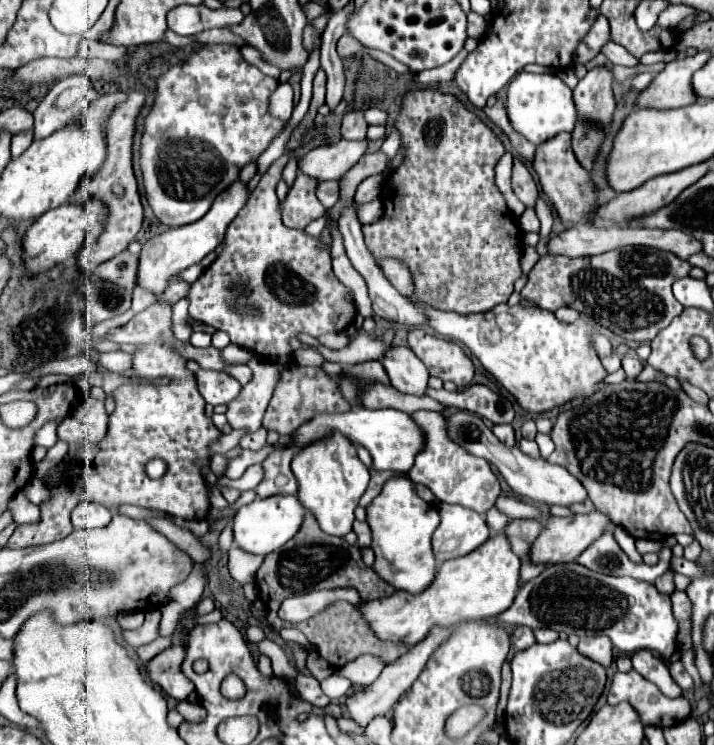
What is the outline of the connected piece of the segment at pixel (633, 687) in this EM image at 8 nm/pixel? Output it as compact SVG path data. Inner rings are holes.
M636 671L616 673L612 679L608 703L618 705L622 701L628 701L634 709L638 709L644 725L656 725L662 729L684 721L692 711L692 705L686 697L664 697L656 685L644 681Z

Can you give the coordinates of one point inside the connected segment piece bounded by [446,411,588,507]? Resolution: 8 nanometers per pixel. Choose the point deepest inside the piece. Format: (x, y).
(537, 479)

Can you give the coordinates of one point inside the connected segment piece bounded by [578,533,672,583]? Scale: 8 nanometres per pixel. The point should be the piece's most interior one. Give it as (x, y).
(604, 556)

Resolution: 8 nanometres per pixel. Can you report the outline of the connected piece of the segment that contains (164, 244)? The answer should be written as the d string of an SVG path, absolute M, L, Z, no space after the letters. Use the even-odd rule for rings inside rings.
M238 177L232 185L228 185L214 199L210 211L202 219L198 219L192 225L170 229L166 233L156 235L150 241L146 241L144 247L142 247L142 253L140 253L140 279L138 279L138 285L146 287L154 295L160 295L160 291L166 289L166 283L168 283L168 279L172 275L176 275L178 271L182 271L182 269L186 269L186 267L190 267L190 265L194 265L198 261L202 261L208 253L212 253L224 241L228 225L240 213L240 209L248 201L248 197L250 197L248 185Z

